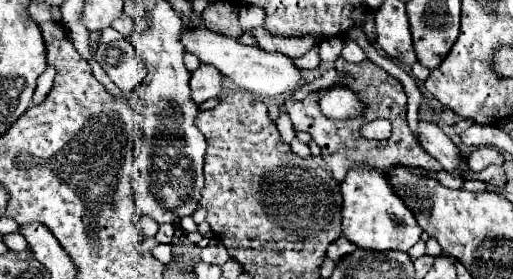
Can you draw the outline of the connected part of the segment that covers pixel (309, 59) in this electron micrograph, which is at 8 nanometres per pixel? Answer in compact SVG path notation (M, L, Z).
M318 46L312 48L310 52L306 52L300 58L294 58L294 64L298 64L298 68L302 70L314 70L320 64L320 56L318 56Z

